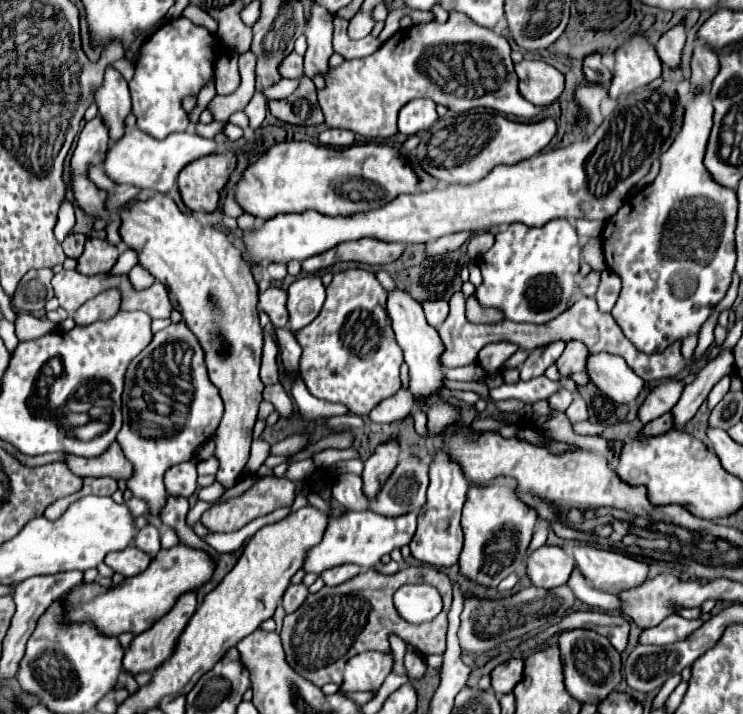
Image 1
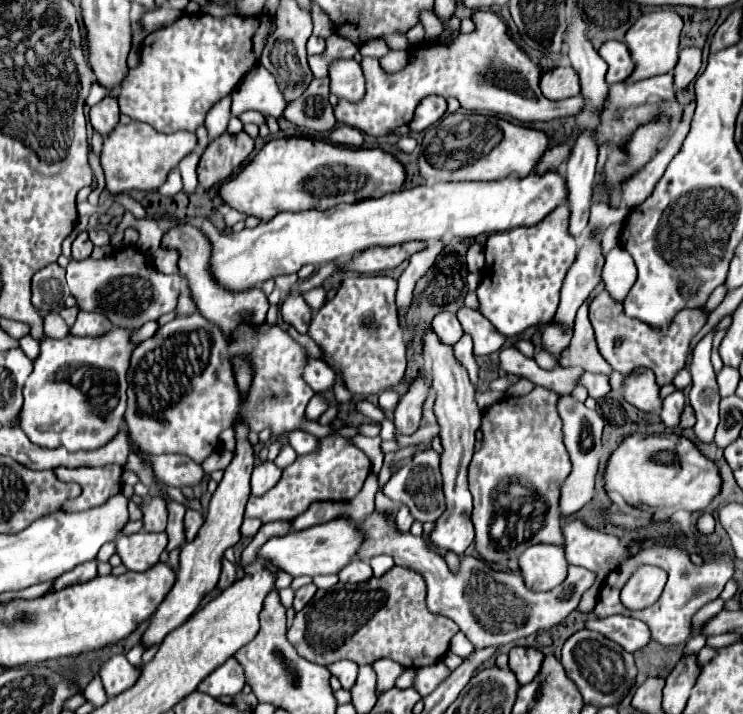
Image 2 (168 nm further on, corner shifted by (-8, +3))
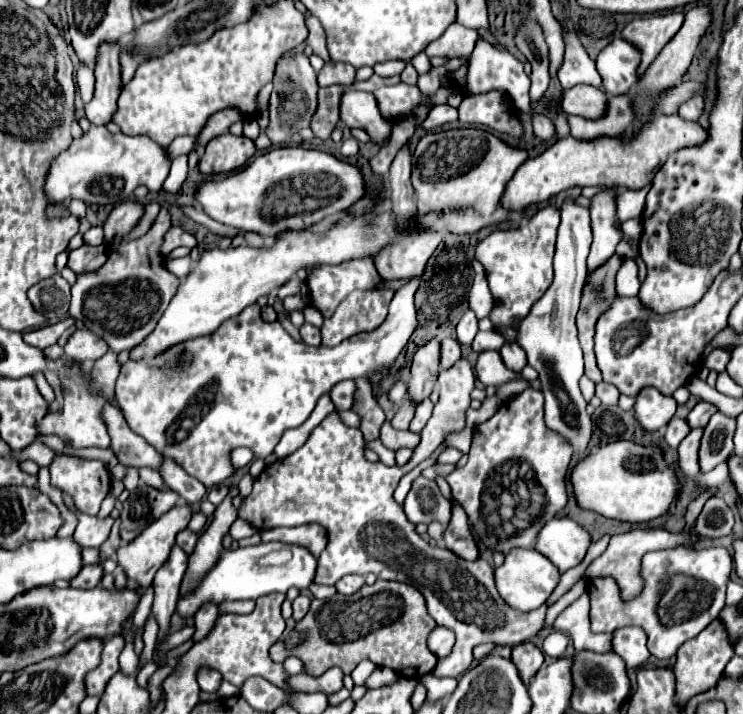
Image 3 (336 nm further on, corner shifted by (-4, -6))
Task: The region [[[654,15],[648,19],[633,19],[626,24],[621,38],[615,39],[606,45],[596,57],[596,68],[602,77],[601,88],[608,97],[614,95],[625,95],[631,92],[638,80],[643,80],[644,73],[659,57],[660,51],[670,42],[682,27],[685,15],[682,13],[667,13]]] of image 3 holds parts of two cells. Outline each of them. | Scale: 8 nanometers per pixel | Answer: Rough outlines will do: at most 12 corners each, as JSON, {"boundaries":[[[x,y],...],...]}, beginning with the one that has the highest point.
{"boundaries":[[[682,13],[633,19],[621,39],[641,56],[637,80],[675,37]],[[621,38],[595,62],[608,97],[638,83],[641,56]]]}

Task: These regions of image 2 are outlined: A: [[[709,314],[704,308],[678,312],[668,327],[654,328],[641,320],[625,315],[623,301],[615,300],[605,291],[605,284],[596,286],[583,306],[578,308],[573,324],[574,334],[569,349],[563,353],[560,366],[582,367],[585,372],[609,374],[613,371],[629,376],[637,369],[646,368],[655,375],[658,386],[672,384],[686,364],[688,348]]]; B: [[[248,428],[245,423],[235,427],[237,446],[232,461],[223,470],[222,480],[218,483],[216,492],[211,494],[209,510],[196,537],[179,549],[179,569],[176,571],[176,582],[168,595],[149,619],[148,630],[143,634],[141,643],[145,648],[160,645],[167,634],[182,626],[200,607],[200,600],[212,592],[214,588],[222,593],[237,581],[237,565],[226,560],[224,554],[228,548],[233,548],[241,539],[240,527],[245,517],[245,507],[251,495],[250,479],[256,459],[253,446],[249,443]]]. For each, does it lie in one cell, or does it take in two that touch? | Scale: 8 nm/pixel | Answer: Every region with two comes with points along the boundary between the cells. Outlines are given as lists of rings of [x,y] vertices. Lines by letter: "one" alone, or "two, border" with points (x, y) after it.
A: two, border (604, 291), (599, 293), (589, 303), (588, 319), (594, 332), (597, 350), (613, 370)
B: two, border (224, 558), (221, 561), (222, 566), (215, 585), (216, 587)

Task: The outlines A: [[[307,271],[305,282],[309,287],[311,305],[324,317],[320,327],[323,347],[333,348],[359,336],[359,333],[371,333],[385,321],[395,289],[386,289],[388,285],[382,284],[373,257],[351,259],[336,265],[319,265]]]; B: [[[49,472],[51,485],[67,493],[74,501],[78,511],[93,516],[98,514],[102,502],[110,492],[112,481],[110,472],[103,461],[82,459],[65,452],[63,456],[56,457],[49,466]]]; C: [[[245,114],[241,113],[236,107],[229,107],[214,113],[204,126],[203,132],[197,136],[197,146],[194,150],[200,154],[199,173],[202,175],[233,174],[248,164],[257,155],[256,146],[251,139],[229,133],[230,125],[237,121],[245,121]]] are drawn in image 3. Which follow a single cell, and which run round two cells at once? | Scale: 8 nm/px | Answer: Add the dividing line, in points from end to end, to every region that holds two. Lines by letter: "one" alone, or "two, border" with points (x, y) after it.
A: two, border (382, 284), (371, 288), (353, 290), (335, 307), (329, 316), (324, 318)
B: one
C: two, border (227, 132), (214, 136), (204, 146), (200, 155)

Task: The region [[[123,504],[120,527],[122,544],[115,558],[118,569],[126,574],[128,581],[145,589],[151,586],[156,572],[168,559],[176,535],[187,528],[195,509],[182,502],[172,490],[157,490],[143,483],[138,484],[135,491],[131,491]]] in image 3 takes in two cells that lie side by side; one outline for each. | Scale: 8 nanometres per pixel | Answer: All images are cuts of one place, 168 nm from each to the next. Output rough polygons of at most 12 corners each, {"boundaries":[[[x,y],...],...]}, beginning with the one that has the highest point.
{"boundaries":[[[143,483],[121,510],[122,543],[179,503],[172,490]],[[172,507],[120,545],[115,558],[130,583],[151,586],[194,510]]]}

